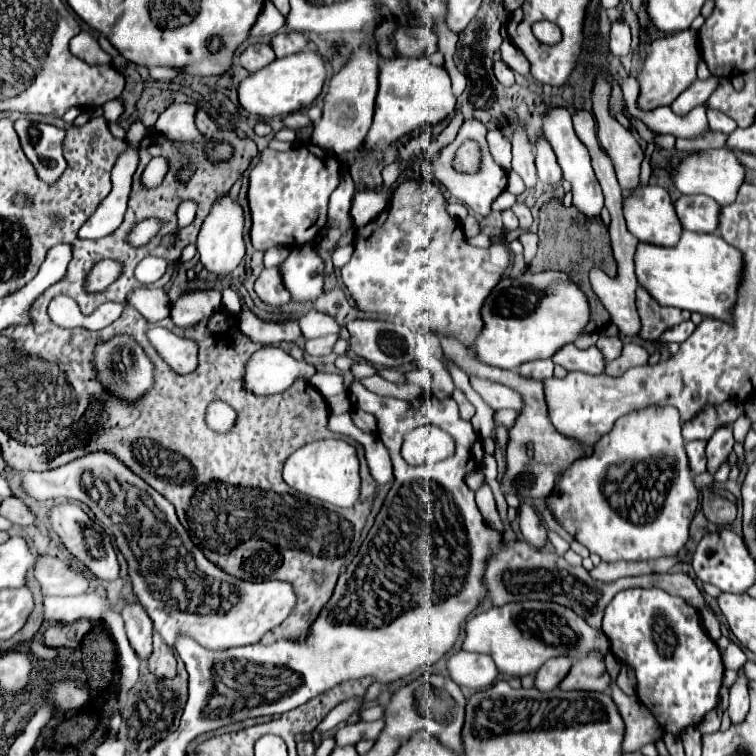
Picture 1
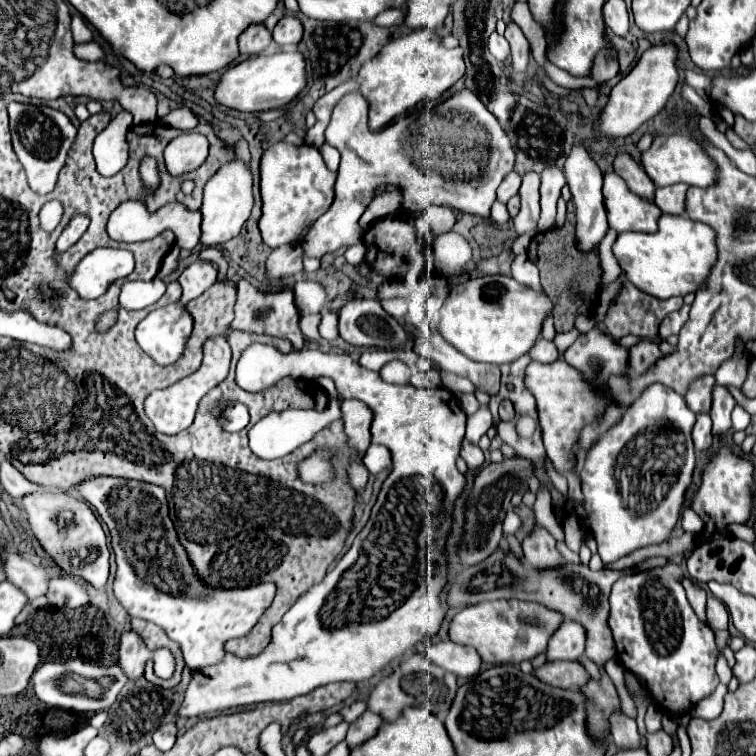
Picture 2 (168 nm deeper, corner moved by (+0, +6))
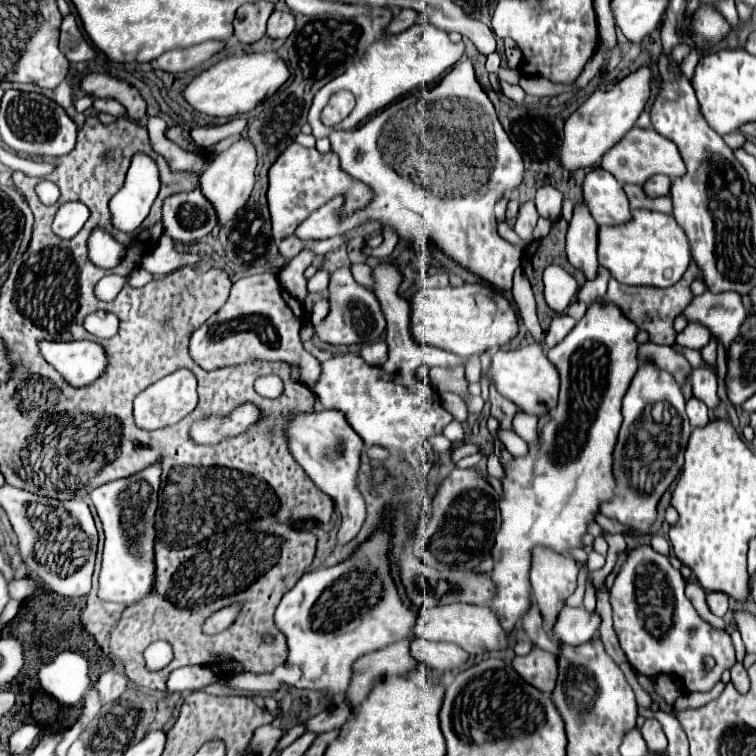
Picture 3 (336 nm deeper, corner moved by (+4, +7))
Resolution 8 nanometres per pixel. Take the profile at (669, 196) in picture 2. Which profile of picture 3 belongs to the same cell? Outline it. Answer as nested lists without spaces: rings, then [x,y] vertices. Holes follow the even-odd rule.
[[[656,176],[652,178],[652,182],[644,184],[644,190],[648,196],[658,198],[658,196],[670,196],[670,188],[672,188],[672,180],[668,176]]]

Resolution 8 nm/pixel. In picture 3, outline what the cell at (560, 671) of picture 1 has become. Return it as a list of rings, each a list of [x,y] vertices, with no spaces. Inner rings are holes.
[[[564,606],[556,618],[556,624],[552,628],[552,640],[556,644],[568,644],[568,646],[580,646],[588,640],[592,640],[594,632],[600,626],[598,614],[588,612],[586,608],[568,608]]]

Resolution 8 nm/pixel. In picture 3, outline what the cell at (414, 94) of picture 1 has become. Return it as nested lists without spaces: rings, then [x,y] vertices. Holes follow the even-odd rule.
[[[416,22],[412,28],[392,34],[388,38],[382,38],[380,42],[374,42],[362,60],[354,62],[342,76],[328,82],[324,88],[318,90],[314,96],[314,102],[308,112],[308,124],[312,126],[312,134],[316,138],[328,136],[328,128],[320,122],[320,112],[328,104],[328,98],[338,90],[350,90],[356,96],[356,106],[352,114],[340,124],[340,128],[356,128],[360,122],[376,116],[380,110],[390,106],[400,96],[408,94],[420,84],[432,84],[436,82],[450,66],[460,62],[464,54],[464,44],[454,44],[448,40],[448,34],[428,22]]]

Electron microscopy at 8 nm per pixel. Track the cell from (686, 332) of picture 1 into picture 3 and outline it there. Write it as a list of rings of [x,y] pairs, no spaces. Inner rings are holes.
[[[704,292],[702,296],[694,296],[682,312],[682,316],[686,316],[688,322],[698,322],[706,326],[712,332],[712,336],[716,336],[724,344],[726,352],[740,334],[740,326],[746,320],[742,296],[732,292],[716,296]]]

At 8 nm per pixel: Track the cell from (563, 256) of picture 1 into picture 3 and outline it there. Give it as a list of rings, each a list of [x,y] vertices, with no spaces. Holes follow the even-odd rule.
[[[560,218],[556,222],[554,230],[546,238],[530,242],[524,248],[524,254],[522,254],[522,270],[528,276],[530,284],[532,284],[532,290],[534,290],[534,296],[536,296],[536,304],[538,304],[538,318],[540,318],[540,324],[542,324],[544,330],[548,330],[550,320],[554,318],[554,312],[544,304],[544,284],[542,284],[544,268],[550,266],[550,264],[558,264],[564,270],[568,270],[572,276],[576,276],[578,280],[586,278],[566,258],[566,252],[564,252],[564,232],[566,230],[568,230],[568,224],[566,224],[564,218]]]

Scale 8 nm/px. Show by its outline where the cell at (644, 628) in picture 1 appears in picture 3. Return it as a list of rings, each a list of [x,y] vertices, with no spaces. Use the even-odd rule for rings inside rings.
[[[642,544],[634,550],[630,550],[628,560],[624,562],[620,574],[614,580],[614,586],[610,588],[610,604],[614,612],[614,632],[618,636],[620,648],[624,650],[630,666],[648,678],[656,678],[660,674],[676,676],[686,692],[708,692],[716,682],[720,682],[720,676],[726,668],[730,668],[734,658],[734,648],[728,632],[714,630],[710,624],[706,624],[690,604],[690,600],[684,596],[684,578],[680,570],[672,568],[668,558],[658,554],[650,544]],[[714,656],[716,666],[712,670],[706,670],[704,658]]]

